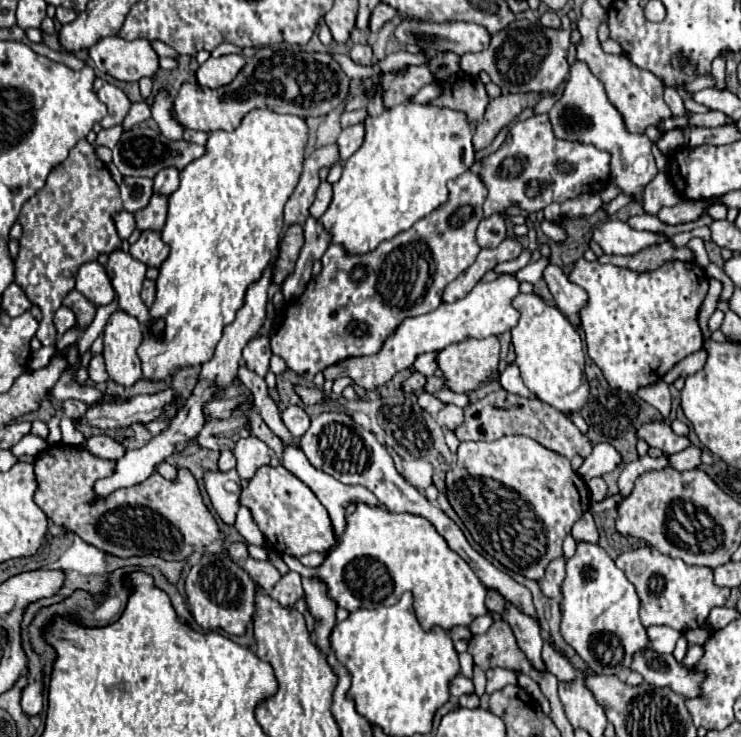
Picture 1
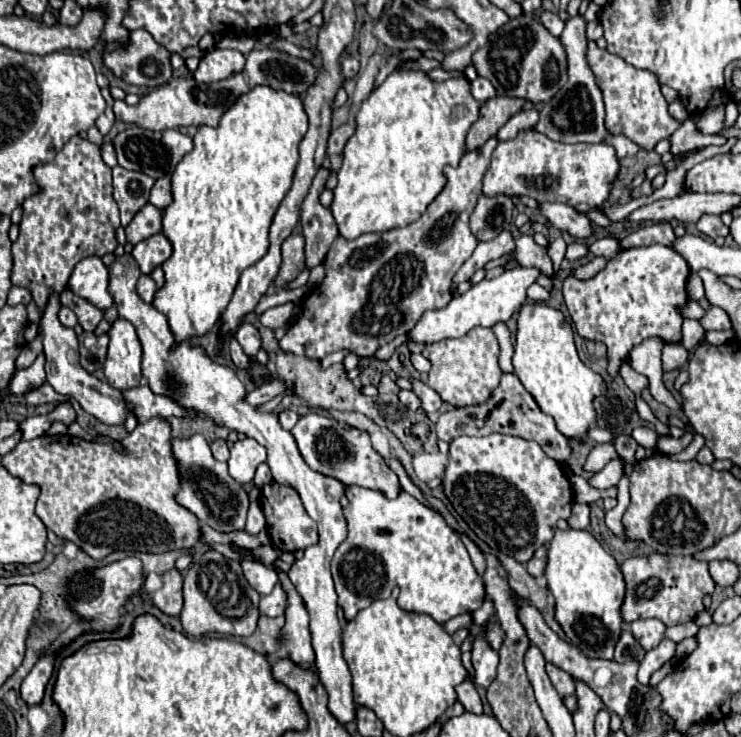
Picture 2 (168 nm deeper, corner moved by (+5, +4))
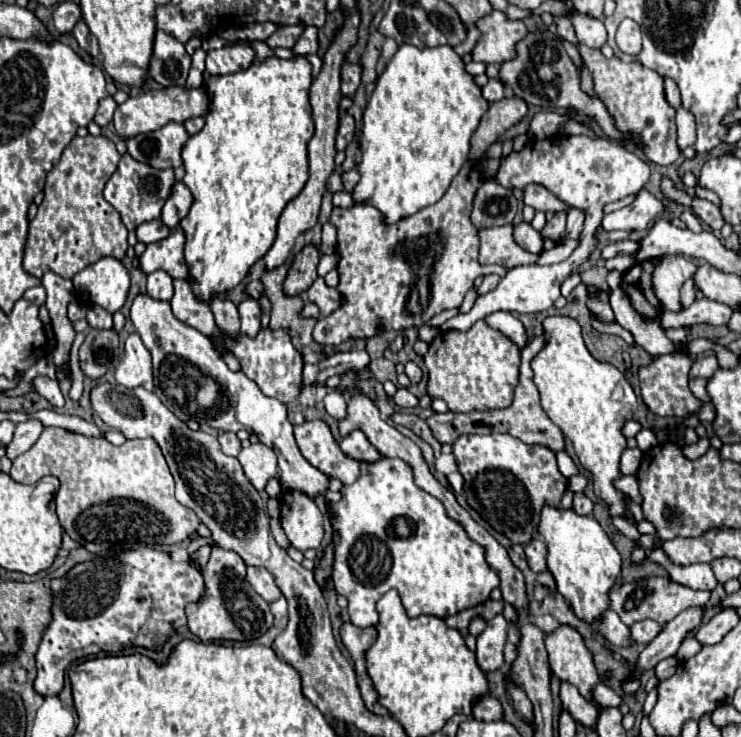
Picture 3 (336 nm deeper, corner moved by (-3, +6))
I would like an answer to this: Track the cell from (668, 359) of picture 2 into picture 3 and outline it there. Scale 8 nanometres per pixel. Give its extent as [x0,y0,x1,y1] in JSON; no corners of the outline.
[610,288,686,356]

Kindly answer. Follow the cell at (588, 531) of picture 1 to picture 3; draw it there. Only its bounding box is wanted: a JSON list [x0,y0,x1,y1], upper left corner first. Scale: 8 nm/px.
[574,492,592,516]

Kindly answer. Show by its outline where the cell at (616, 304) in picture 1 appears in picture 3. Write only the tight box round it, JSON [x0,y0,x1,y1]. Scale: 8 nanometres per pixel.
[622,258,660,320]

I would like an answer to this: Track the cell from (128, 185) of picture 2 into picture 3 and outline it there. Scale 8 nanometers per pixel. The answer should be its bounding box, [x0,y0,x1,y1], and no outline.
[104,152,176,230]

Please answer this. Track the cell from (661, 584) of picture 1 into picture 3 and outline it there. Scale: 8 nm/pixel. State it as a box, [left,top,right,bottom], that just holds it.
[610,576,710,626]

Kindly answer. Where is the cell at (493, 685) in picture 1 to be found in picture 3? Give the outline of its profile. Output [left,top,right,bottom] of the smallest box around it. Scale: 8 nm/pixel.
[476,614,508,672]

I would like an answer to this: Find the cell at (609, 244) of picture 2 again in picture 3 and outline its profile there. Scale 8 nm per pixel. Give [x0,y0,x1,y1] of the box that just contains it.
[606,254,636,272]

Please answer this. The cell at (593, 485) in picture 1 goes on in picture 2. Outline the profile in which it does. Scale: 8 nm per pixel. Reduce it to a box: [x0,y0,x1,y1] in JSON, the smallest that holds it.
[588,460,622,490]

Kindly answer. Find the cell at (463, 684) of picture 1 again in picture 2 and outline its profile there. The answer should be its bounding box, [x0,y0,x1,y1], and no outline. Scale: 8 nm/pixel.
[456,680,482,714]

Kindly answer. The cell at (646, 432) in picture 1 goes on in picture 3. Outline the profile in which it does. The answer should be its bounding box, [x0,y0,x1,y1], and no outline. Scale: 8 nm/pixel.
[682,438,710,460]

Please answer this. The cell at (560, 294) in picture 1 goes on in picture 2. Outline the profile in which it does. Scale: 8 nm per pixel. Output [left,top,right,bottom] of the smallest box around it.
[516,236,554,276]

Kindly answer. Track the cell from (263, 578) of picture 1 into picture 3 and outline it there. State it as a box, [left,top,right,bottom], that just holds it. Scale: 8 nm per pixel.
[246,566,282,602]

